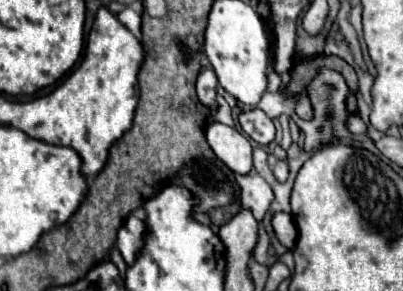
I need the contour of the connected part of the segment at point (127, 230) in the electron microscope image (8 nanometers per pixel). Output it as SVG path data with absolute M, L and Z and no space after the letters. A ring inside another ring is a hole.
M130 216L122 228L118 230L118 240L116 240L116 246L122 254L122 258L126 260L126 264L130 266L134 260L136 260L136 254L140 252L142 248L142 236L146 232L146 224L142 218L138 216Z

